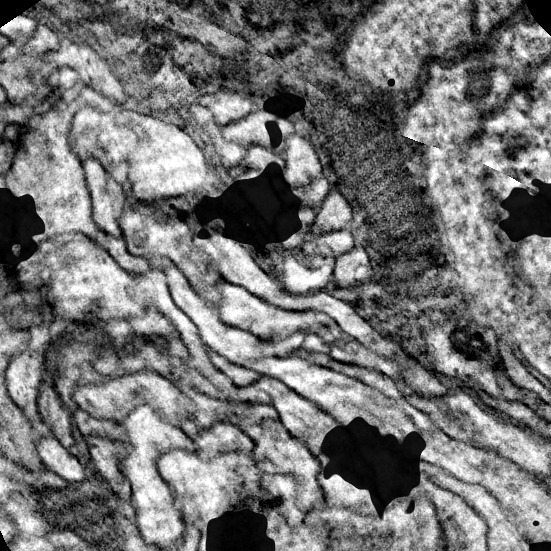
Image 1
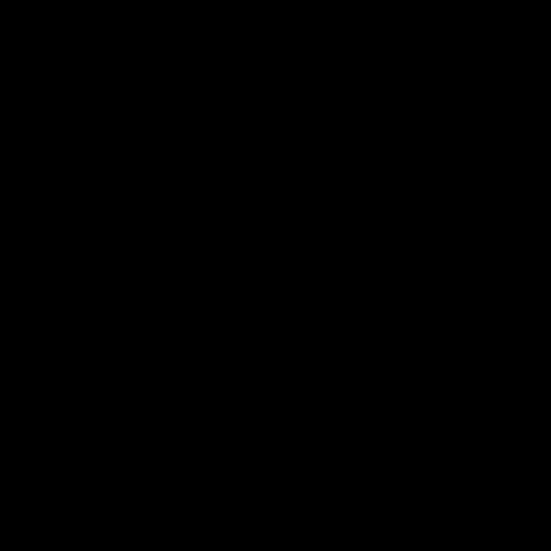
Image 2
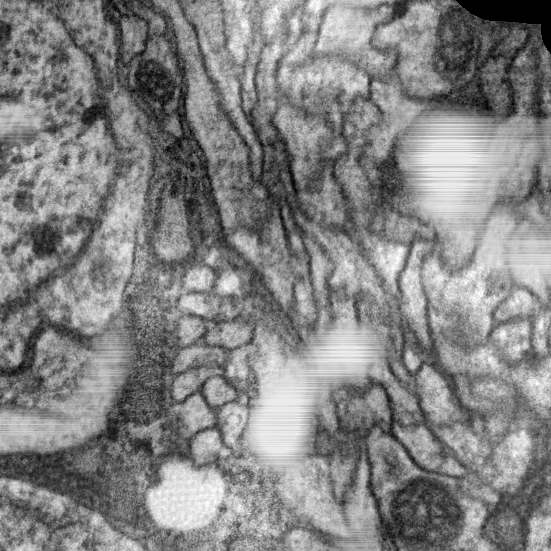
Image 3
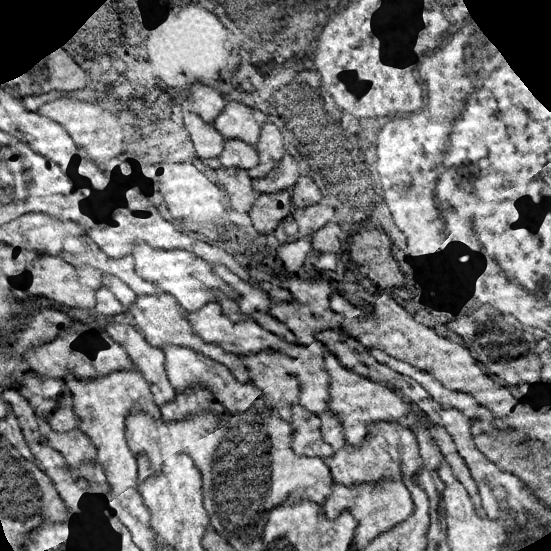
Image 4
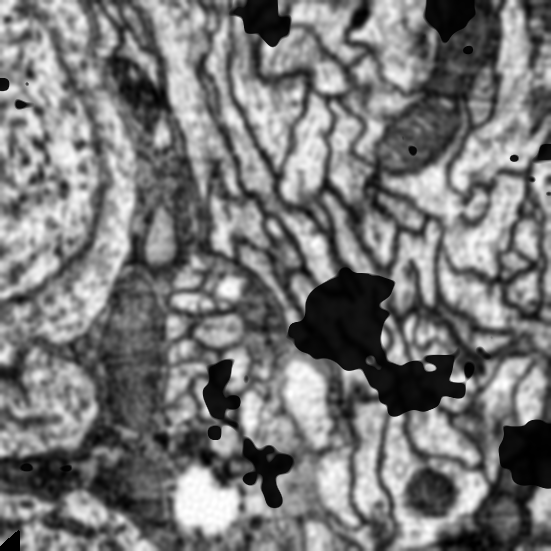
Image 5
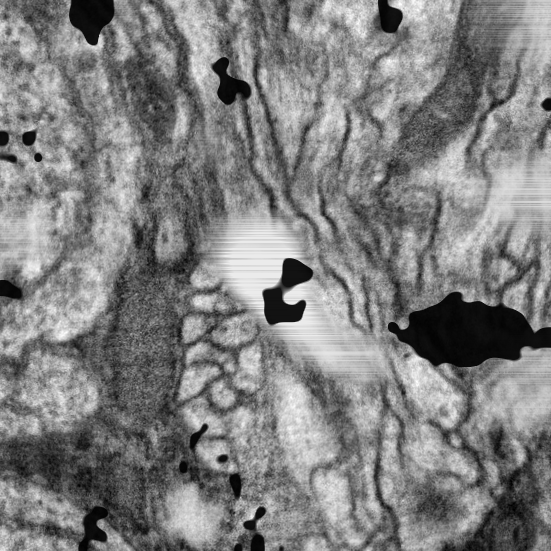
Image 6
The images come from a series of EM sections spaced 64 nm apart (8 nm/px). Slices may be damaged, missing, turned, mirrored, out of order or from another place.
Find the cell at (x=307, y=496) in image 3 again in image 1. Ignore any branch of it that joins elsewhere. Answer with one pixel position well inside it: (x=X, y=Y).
(x=89, y=134)

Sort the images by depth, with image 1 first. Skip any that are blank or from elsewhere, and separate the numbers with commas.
1, 6, 5, 4, 3

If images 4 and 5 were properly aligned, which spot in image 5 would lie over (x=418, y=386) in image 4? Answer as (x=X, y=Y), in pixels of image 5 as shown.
(x=223, y=109)

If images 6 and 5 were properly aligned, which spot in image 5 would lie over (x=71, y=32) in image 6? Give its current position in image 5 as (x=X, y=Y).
(x=61, y=12)

